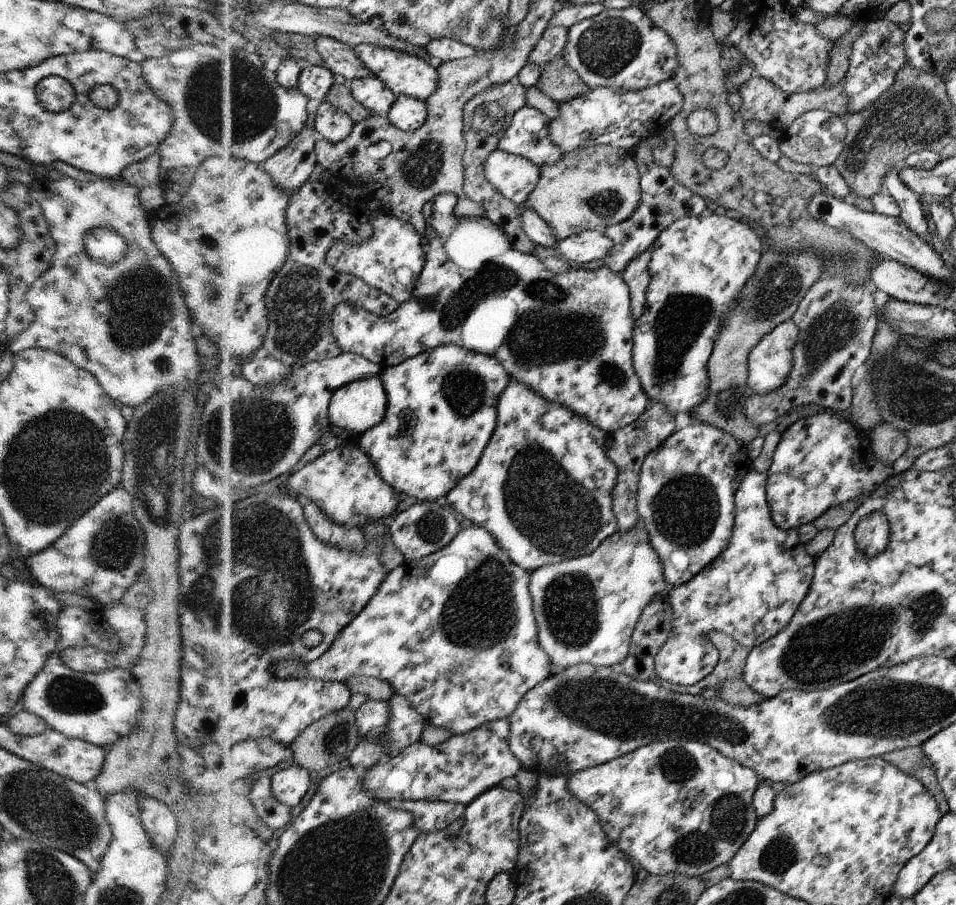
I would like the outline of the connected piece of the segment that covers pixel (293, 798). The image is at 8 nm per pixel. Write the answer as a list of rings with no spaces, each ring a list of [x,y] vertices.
[[[298,764],[274,774],[273,791],[275,797],[294,810],[296,810],[296,806],[302,806],[310,788],[312,788],[310,770]]]

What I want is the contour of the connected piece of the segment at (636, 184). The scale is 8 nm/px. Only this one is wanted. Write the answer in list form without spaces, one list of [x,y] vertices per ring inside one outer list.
[[[610,146],[582,147],[577,151],[564,154],[558,163],[547,164],[540,168],[539,181],[536,188],[528,195],[524,206],[536,211],[552,228],[558,241],[574,236],[586,229],[602,229],[613,227],[624,222],[633,215],[640,206],[641,176],[634,164],[632,151]]]

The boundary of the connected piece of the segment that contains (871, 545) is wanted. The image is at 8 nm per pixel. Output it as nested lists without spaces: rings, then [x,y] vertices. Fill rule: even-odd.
[[[875,510],[860,518],[854,530],[854,541],[859,552],[876,558],[886,550],[890,542],[890,533],[887,514],[883,510]]]

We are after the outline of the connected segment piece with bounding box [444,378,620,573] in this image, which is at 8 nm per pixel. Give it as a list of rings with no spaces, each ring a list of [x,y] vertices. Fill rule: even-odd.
[[[509,379],[506,396],[502,396],[502,404],[497,404],[498,432],[493,432],[494,440],[490,440],[478,472],[470,472],[444,502],[468,524],[488,530],[498,546],[509,553],[510,560],[531,573],[546,565],[589,555],[616,534],[619,528],[613,511],[613,488],[620,469],[605,448],[606,432],[573,409],[546,400],[529,386]]]

